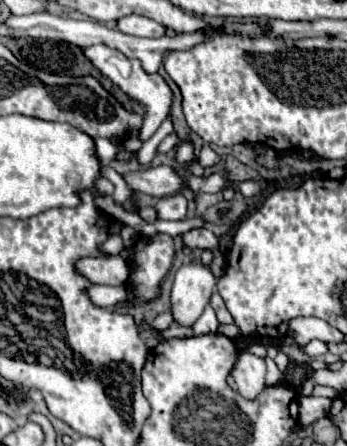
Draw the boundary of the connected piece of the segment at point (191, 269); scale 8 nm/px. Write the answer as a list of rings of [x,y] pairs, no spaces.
[[[200,260],[182,266],[172,286],[172,316],[180,326],[194,326],[216,288],[216,278]]]

